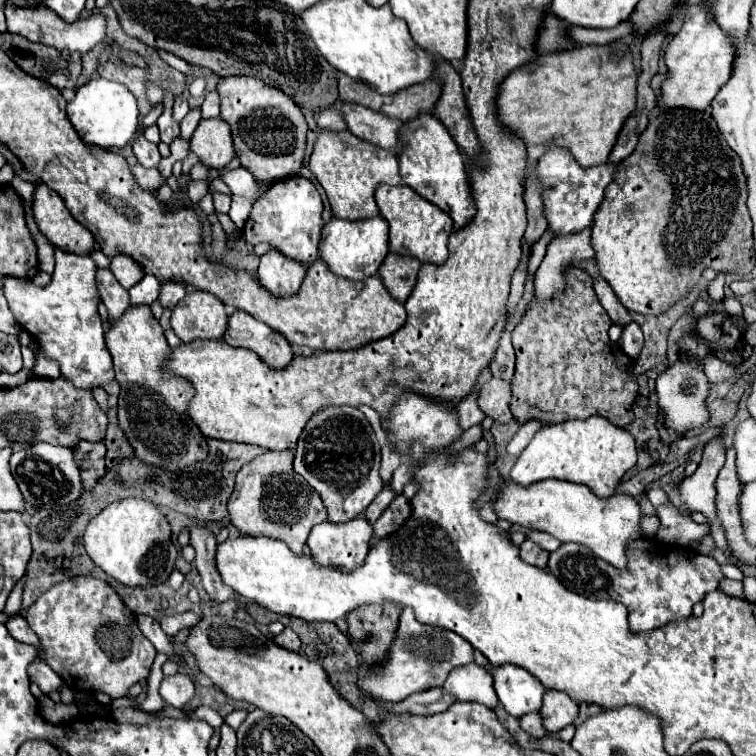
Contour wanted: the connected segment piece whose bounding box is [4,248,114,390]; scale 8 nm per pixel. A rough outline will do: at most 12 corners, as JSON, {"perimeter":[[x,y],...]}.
{"perimeter":[[54,250],[48,286],[6,278],[18,324],[76,388],[114,380],[96,264]]}

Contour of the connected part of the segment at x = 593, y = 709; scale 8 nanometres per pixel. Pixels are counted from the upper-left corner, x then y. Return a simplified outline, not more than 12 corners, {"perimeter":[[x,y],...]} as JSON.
{"perimeter":[[580,704],[580,716],[574,726],[580,726],[588,716],[602,712],[598,704]]}

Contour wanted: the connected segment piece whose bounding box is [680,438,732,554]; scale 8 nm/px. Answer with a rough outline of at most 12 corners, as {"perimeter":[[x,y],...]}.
{"perimeter":[[720,438],[706,444],[698,470],[680,484],[690,512],[707,516],[716,547],[732,554],[714,508],[724,464]]}

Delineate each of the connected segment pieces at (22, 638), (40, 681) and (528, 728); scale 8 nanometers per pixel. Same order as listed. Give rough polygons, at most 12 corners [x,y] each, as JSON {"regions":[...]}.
{"regions":[[[22,616],[10,618],[6,628],[18,642],[36,644],[36,634]],[[40,658],[28,668],[44,694],[60,692],[62,678]],[[532,712],[520,718],[524,732],[534,738],[548,736],[542,726],[540,712]]]}

